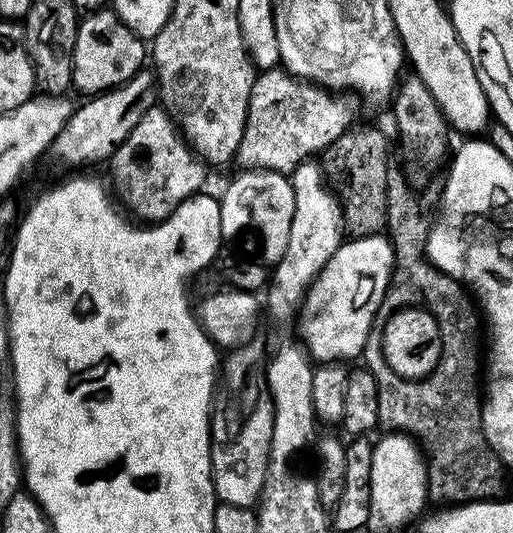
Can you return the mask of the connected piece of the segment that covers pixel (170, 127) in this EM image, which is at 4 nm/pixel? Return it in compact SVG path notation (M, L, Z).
M163 107L149 109L134 131L130 131L130 135L126 135L124 142L112 152L111 165L111 188L119 204L133 218L144 223L164 221L171 217L175 209L195 198L192 196L204 185L206 170L205 162L196 156L191 145L184 140L184 134L175 120Z

